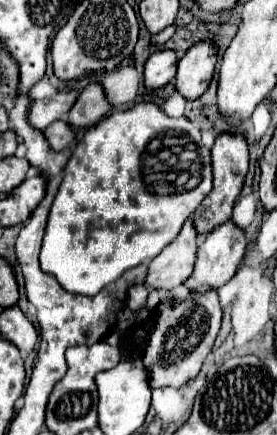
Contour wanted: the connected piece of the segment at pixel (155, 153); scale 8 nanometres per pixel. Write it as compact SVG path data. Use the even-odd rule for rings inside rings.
M140 102L130 110L124 112L112 112L110 116L106 116L104 120L100 120L96 126L92 126L82 142L78 142L78 146L74 148L70 160L64 166L64 178L60 184L60 190L52 202L50 208L50 216L48 216L48 226L46 226L46 234L44 234L44 244L42 244L42 252L40 252L40 266L44 272L52 272L58 280L58 284L68 290L68 292L76 292L76 294L86 294L86 296L94 296L98 294L104 286L116 282L126 270L138 266L138 264L149 264L153 258L158 256L182 230L182 224L190 218L190 214L200 206L200 202L204 200L204 196L212 190L212 162L210 162L210 150L202 144L200 138L200 130L196 126L190 124L190 120L186 116L180 118L170 118L162 112L162 108L156 102Z

